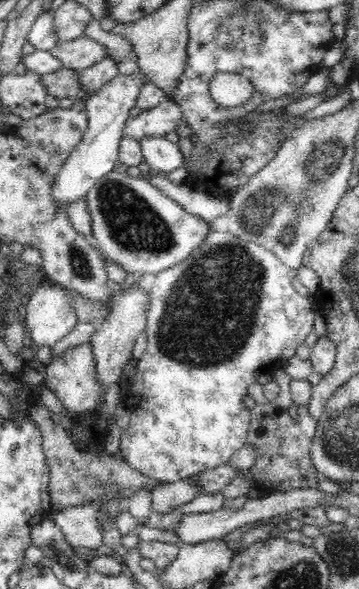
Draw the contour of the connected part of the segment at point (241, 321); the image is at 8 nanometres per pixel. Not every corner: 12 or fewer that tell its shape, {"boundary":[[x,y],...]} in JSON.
{"boundary":[[213,231],[155,274],[120,456],[174,482],[247,443],[243,397],[316,309]]}

